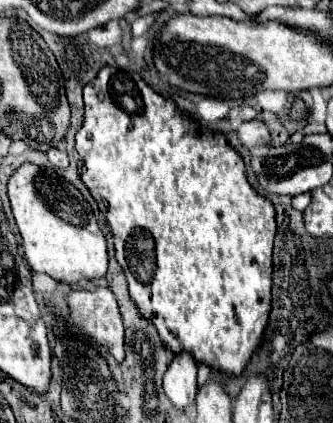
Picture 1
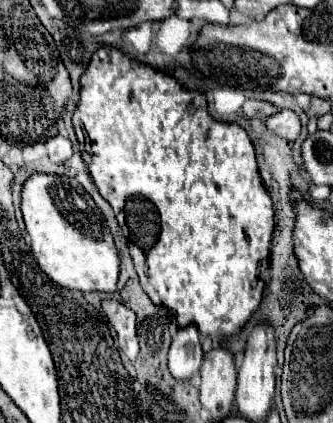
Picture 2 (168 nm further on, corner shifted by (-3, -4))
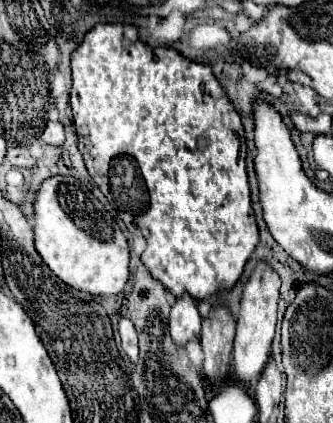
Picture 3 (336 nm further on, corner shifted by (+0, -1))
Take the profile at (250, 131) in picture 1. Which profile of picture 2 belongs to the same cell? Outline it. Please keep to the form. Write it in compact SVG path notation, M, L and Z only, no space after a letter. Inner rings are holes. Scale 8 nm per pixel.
M279 110L277 114L273 114L265 120L265 126L267 126L269 134L275 134L287 142L293 142L301 132L299 116L293 110Z

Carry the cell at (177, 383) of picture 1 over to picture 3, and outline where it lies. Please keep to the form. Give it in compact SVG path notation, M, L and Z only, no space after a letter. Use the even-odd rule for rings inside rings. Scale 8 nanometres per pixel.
M190 295L176 297L174 305L170 307L170 333L174 343L186 345L190 339L198 339L200 323L202 323L202 317L198 313L198 305L194 297Z

